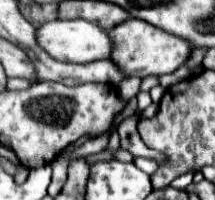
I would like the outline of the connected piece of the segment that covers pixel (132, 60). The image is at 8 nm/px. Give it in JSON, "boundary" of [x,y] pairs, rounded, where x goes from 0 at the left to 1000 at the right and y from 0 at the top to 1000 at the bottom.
{"boundary":[[[605,95],[605,105],[577,105],[577,125],[540,125],[512,155],[512,185],[530,195],[530,225],[540,225],[540,245],[521,255],[521,305],[540,305],[595,385],[651,385],[651,395],[688,375],[809,365],[884,295],[893,255],[912,245],[884,205],[856,205],[847,185],[726,145],[716,125],[660,95]]]}

